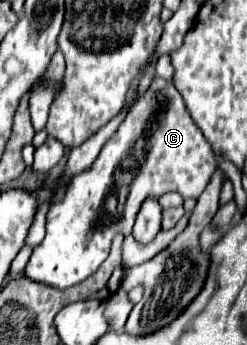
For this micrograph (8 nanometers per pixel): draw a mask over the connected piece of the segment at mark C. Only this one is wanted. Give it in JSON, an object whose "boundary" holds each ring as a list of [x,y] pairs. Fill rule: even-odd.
{"boundary":[[[154,78],[148,90],[130,108],[116,134],[106,142],[92,168],[74,176],[68,182],[66,194],[50,208],[46,216],[46,238],[34,248],[24,274],[30,280],[44,282],[54,288],[80,284],[106,260],[112,238],[116,234],[126,236],[132,232],[136,212],[148,196],[160,198],[164,192],[180,192],[184,198],[198,198],[216,168],[218,162],[214,150],[202,136],[200,128],[190,120],[178,90],[162,78]],[[140,136],[146,138],[146,152],[138,168],[138,176],[130,184],[122,212],[112,214],[106,202],[112,192],[110,186],[114,184],[114,172]]]}

